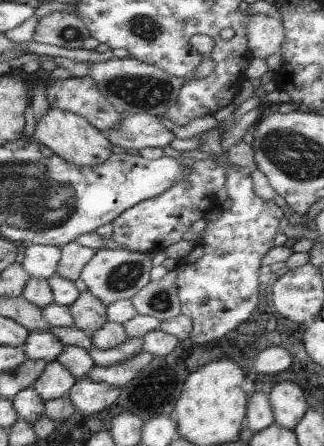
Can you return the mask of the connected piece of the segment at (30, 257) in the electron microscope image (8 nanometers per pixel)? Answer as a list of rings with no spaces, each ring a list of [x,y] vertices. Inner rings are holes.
[[[34,244],[23,250],[22,270],[30,277],[48,280],[55,275],[61,249],[55,245]]]

